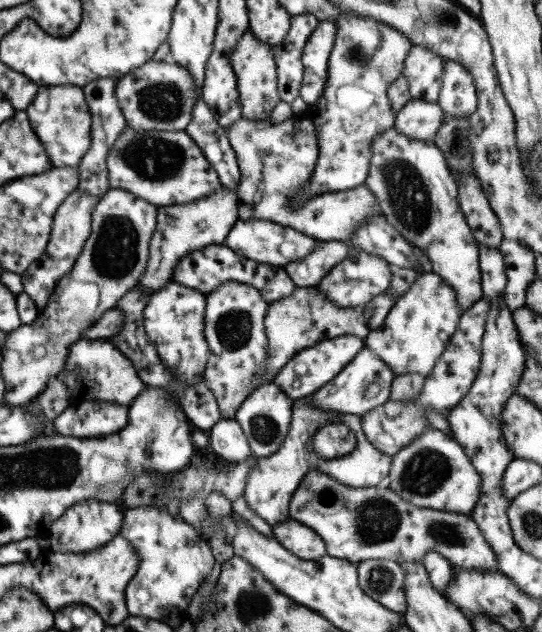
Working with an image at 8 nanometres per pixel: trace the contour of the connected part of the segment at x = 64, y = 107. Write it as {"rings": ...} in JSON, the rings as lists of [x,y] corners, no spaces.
{"rings":[[[73,85],[39,86],[38,93],[26,109],[35,136],[44,147],[52,167],[76,168],[91,143],[92,113],[83,88]]]}

